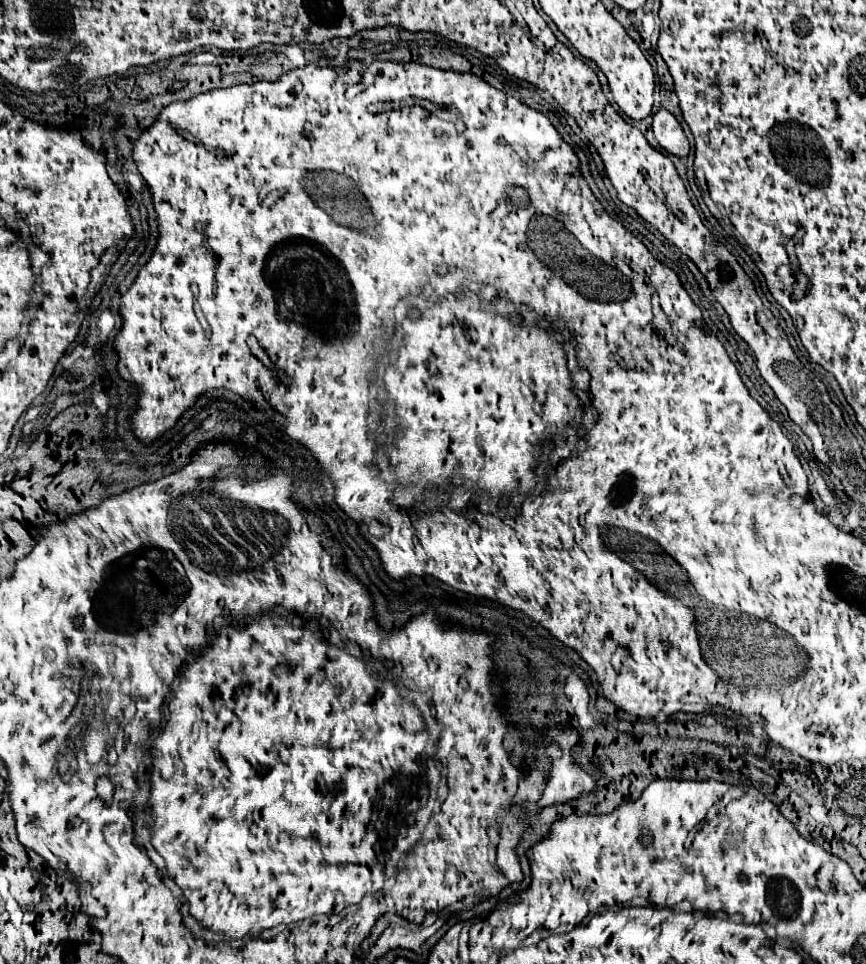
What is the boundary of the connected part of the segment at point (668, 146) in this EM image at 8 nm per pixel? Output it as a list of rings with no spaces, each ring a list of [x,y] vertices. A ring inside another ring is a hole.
[[[659,110],[653,114],[653,134],[659,146],[669,154],[677,158],[689,156],[689,140],[671,112]]]

